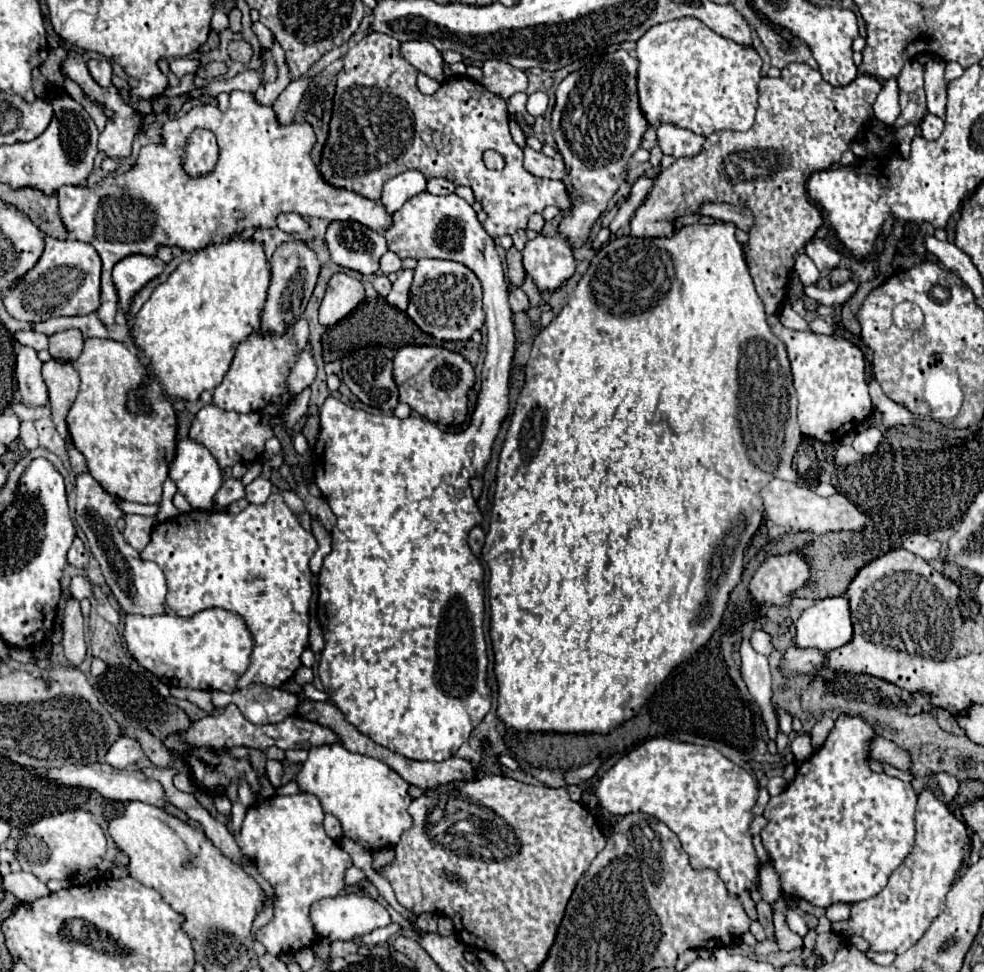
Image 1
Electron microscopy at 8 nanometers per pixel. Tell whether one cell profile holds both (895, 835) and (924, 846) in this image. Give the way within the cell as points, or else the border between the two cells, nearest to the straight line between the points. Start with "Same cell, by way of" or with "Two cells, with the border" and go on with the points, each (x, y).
Two cells, with the border (854, 903), (868, 900), (879, 894), (887, 885), (889, 876), (895, 871), (895, 868), (898, 868), (911, 853), (916, 838), (915, 818), (918, 796)

